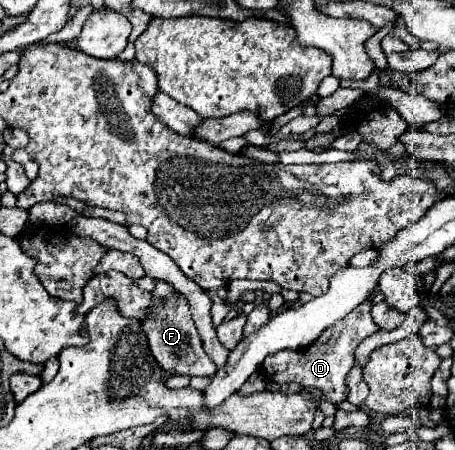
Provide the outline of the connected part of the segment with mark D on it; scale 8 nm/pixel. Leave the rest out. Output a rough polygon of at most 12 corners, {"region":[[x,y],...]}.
{"region":[[362,303],[310,347],[284,349],[262,369],[278,385],[346,401],[356,347],[380,327]]}

